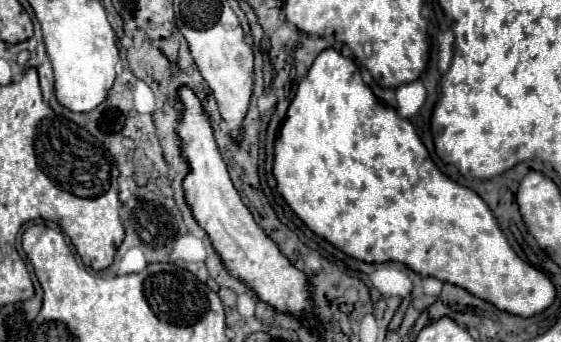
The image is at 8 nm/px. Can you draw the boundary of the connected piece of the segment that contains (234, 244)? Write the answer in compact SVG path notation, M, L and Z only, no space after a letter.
M181 88L179 98L185 106L185 112L183 112L183 118L179 120L177 132L183 142L183 154L191 166L191 172L185 178L183 188L185 188L187 202L193 206L195 220L209 234L227 270L233 276L241 278L245 284L249 284L251 290L263 302L271 304L279 312L289 310L289 314L301 314L301 310L309 310L309 294L305 294L309 286L305 286L307 282L305 274L297 270L279 252L277 244L257 226L249 208L243 204L239 192L235 190L229 178L227 166L217 150L209 116L203 112L199 98L189 88Z

